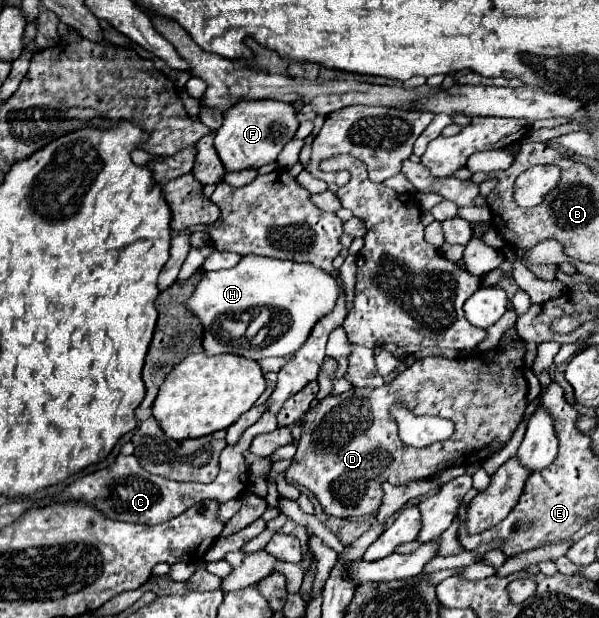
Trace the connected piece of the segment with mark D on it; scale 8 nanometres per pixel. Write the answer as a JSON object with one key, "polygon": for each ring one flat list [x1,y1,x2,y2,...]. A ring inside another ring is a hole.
{"polygon":[[514,339,512,343,494,347,488,353,476,353,462,359,446,359,438,355,424,357,418,359,412,367,406,367,392,383,386,383,378,389,352,389,338,397,326,397,302,417,302,437,298,443,294,463,286,469,286,479,310,489,322,505,324,513,332,517,374,517,382,505,384,481,392,485,404,485,408,481,428,479,432,473,436,475,446,467,468,467,472,463,486,461,492,453,496,453,508,443,514,429,522,421,528,393,528,381,522,371,524,353,526,343],[396,403,402,403,414,415,438,415,450,419,454,423,452,437,422,449,404,445,398,437,396,421,390,415,390,407]]}

